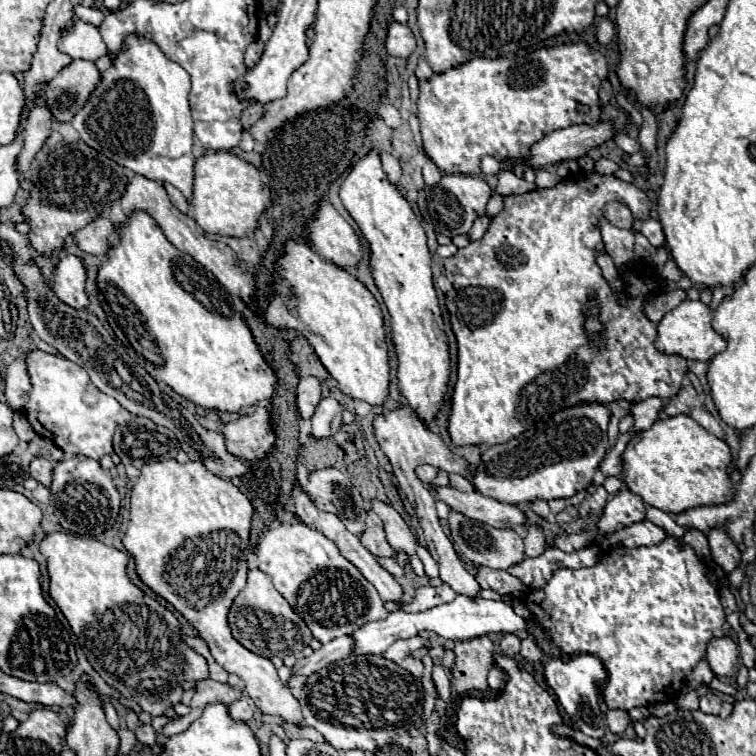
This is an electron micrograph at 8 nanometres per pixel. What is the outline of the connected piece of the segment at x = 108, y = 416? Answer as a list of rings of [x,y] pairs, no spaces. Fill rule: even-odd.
[[[33,350],[27,356],[27,366],[31,372],[33,390],[25,406],[25,416],[33,430],[39,436],[49,438],[67,456],[83,454],[87,458],[99,460],[101,456],[111,454],[115,428],[119,424],[127,424],[133,418],[133,414],[121,408],[115,398],[99,392],[91,384],[87,372],[79,364],[67,360],[65,356]]]

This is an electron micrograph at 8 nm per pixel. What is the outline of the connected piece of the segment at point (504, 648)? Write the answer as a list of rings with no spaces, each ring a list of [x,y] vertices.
[[[505,634],[503,640],[499,642],[499,646],[501,646],[501,654],[505,654],[505,656],[515,656],[515,654],[519,654],[521,640],[519,640],[515,634]]]

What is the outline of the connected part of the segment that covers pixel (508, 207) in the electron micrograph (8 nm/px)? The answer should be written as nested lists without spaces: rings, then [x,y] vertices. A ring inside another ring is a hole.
[[[579,172],[575,178],[567,176],[553,188],[505,196],[503,210],[491,218],[485,236],[471,240],[445,260],[445,276],[455,290],[455,298],[447,300],[447,310],[451,312],[451,326],[459,346],[459,378],[449,416],[449,434],[455,444],[505,444],[533,428],[539,420],[565,408],[611,404],[615,400],[635,404],[651,396],[669,400],[679,392],[689,360],[677,354],[663,354],[655,348],[657,322],[645,314],[645,304],[659,290],[653,268],[649,270],[647,264],[635,262],[629,272],[619,274],[623,290],[617,292],[603,278],[595,262],[597,252],[605,248],[599,230],[603,208],[613,200],[625,204],[635,218],[649,220],[653,204],[643,190],[613,174]],[[621,296],[625,302],[619,302]],[[589,306],[599,308],[599,320],[603,322],[603,332],[597,338],[585,332]]]

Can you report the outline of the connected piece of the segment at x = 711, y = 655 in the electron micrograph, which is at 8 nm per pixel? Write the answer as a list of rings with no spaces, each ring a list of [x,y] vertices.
[[[713,638],[707,646],[707,662],[715,676],[731,678],[737,674],[739,648],[731,638]]]

